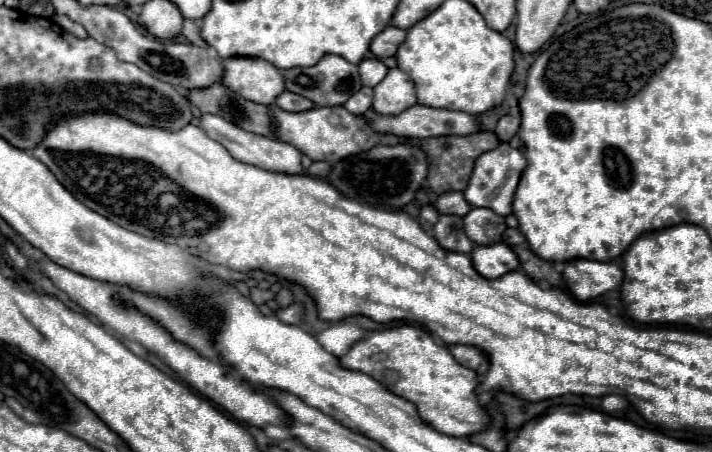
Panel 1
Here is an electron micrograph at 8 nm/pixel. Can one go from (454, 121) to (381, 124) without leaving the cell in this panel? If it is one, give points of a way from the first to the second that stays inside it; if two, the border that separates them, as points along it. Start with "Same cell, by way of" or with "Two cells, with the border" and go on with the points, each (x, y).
Same cell, by way of (412, 114)

